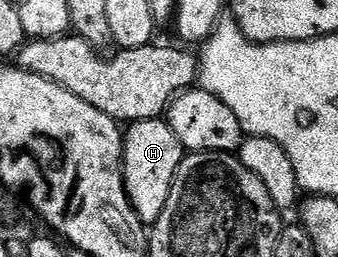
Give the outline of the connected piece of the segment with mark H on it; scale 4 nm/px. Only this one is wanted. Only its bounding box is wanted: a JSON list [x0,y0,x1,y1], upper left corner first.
[124,118,186,224]

